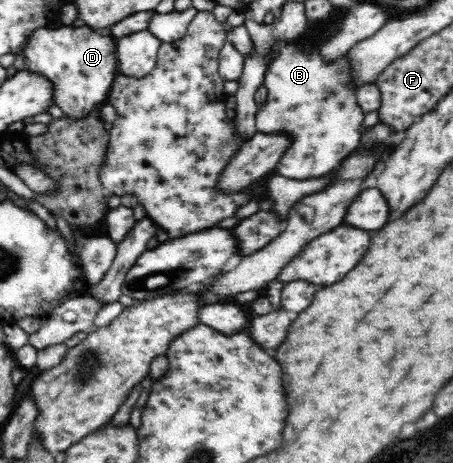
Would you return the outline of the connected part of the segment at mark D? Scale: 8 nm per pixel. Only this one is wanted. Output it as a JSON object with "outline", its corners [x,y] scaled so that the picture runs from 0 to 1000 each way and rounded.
{"outline":[[[135,54],[126,60],[95,58],[77,65],[57,102],[42,114],[55,127],[55,151],[86,158],[119,181],[119,220],[146,246],[163,255],[188,255],[205,238],[216,240],[232,220],[249,188],[249,173],[263,160],[256,125],[256,89],[249,80],[221,78],[196,56],[163,60]]]}

